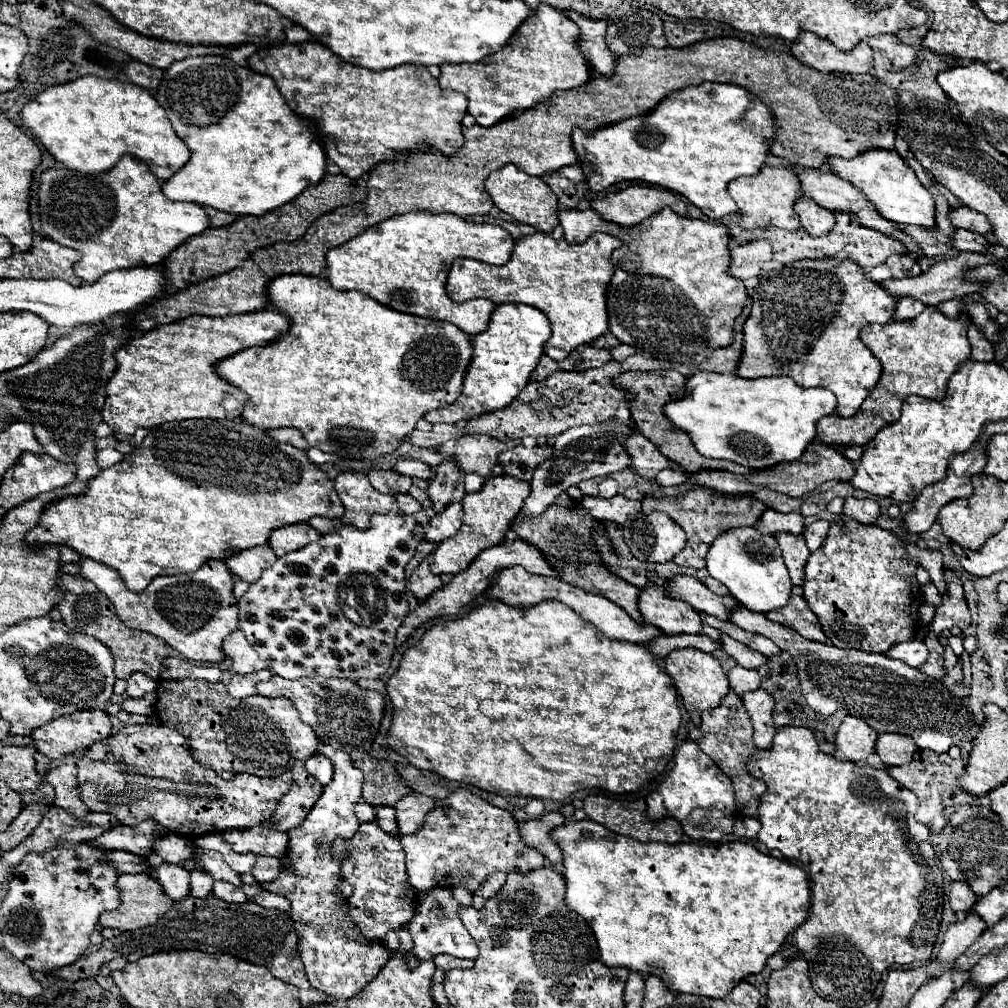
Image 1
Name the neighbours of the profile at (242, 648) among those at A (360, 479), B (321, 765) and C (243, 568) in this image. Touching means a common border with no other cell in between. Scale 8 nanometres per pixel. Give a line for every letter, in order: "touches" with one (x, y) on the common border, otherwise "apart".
A: touches (253, 647)
B: apart
C: apart

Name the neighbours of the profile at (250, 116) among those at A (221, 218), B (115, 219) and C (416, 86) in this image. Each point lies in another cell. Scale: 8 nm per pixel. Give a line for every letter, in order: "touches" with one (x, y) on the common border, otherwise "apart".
A: touches (221, 209)
B: touches (177, 200)
C: touches (290, 107)

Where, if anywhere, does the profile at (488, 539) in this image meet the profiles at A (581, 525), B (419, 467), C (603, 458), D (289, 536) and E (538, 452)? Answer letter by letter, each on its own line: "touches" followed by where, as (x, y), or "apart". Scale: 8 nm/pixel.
A: touches (512, 522)
B: apart
C: touches (525, 499)
D: apart
E: touches (516, 477)

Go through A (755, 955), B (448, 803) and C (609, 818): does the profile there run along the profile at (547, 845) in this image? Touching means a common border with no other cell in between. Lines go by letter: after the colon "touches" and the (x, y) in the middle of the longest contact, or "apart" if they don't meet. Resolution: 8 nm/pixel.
A: touches (555, 841)
B: touches (528, 845)
C: apart

